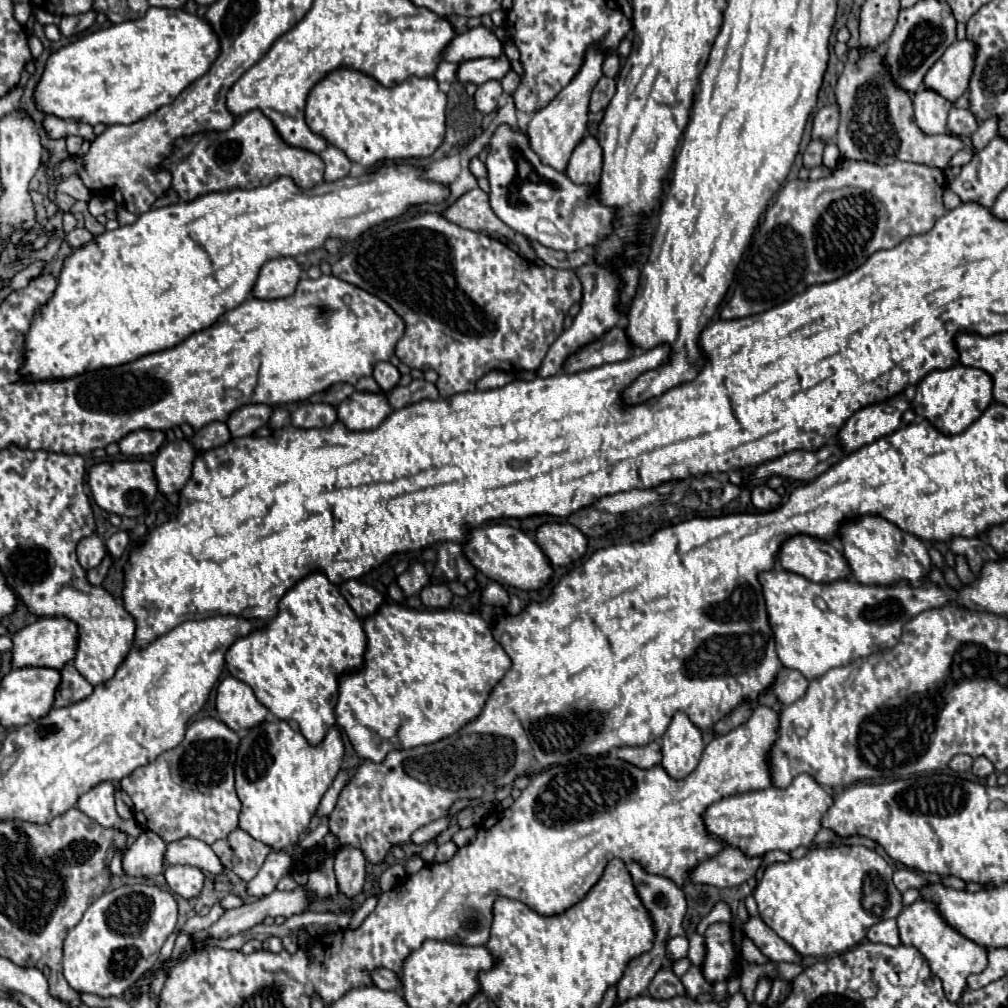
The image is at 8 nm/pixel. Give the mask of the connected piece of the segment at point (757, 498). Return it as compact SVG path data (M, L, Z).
M756 485L752 489L752 503L760 511L770 511L780 505L780 495L774 489L768 489L764 485Z

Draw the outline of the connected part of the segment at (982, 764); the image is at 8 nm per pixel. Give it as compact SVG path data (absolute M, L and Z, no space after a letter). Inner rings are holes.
M978 757L978 759L974 759L972 773L974 773L976 777L984 779L984 777L988 777L990 773L994 773L994 765L992 765L992 763L990 763L986 757Z

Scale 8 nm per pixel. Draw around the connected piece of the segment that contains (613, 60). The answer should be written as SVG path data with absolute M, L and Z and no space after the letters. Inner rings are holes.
M610 53L604 61L604 75L606 77L616 77L618 69L620 69L620 57L616 53Z

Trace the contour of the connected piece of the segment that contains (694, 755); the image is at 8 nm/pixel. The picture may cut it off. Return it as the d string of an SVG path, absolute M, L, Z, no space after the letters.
M676 713L662 737L662 767L674 779L690 775L704 751L700 729L688 719L686 713Z

